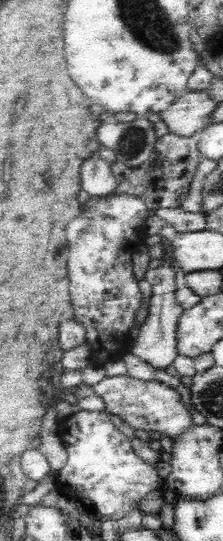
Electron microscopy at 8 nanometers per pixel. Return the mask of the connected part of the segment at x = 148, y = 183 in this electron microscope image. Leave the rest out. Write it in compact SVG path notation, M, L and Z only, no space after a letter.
M169 132L156 140L154 151L142 165L133 168L121 161L115 161L111 170L117 181L116 192L142 199L148 208L180 207L189 194L196 167L203 159L198 141L198 134L185 138Z

